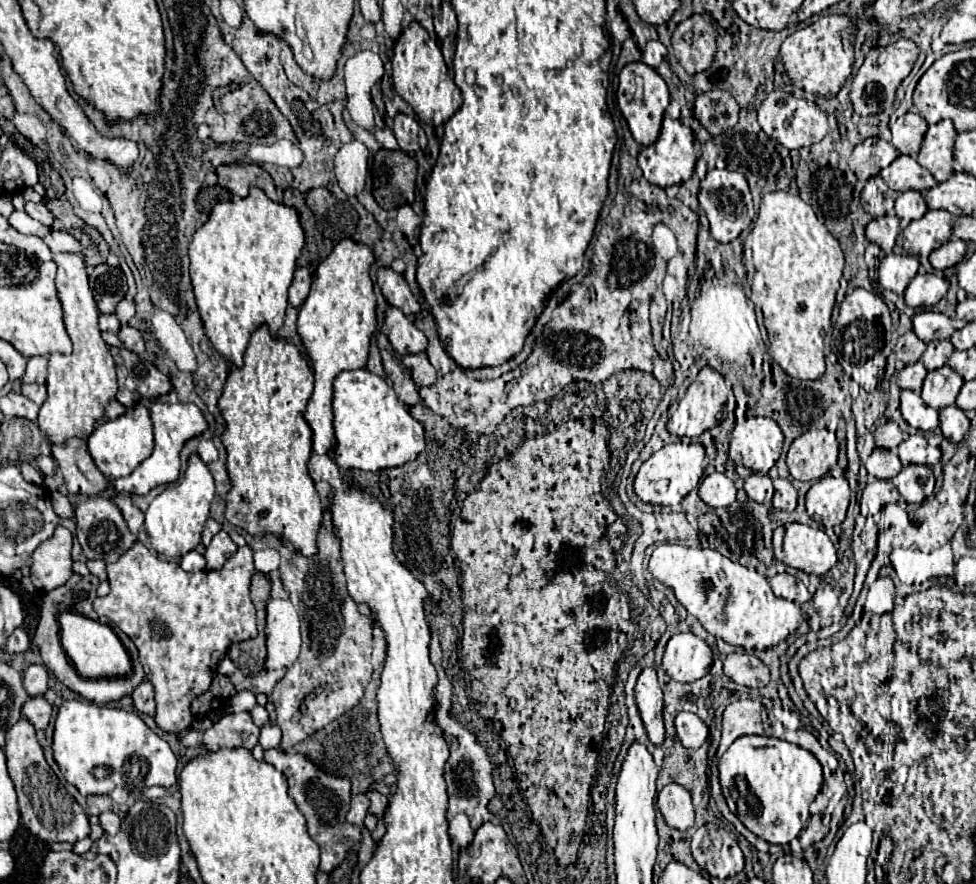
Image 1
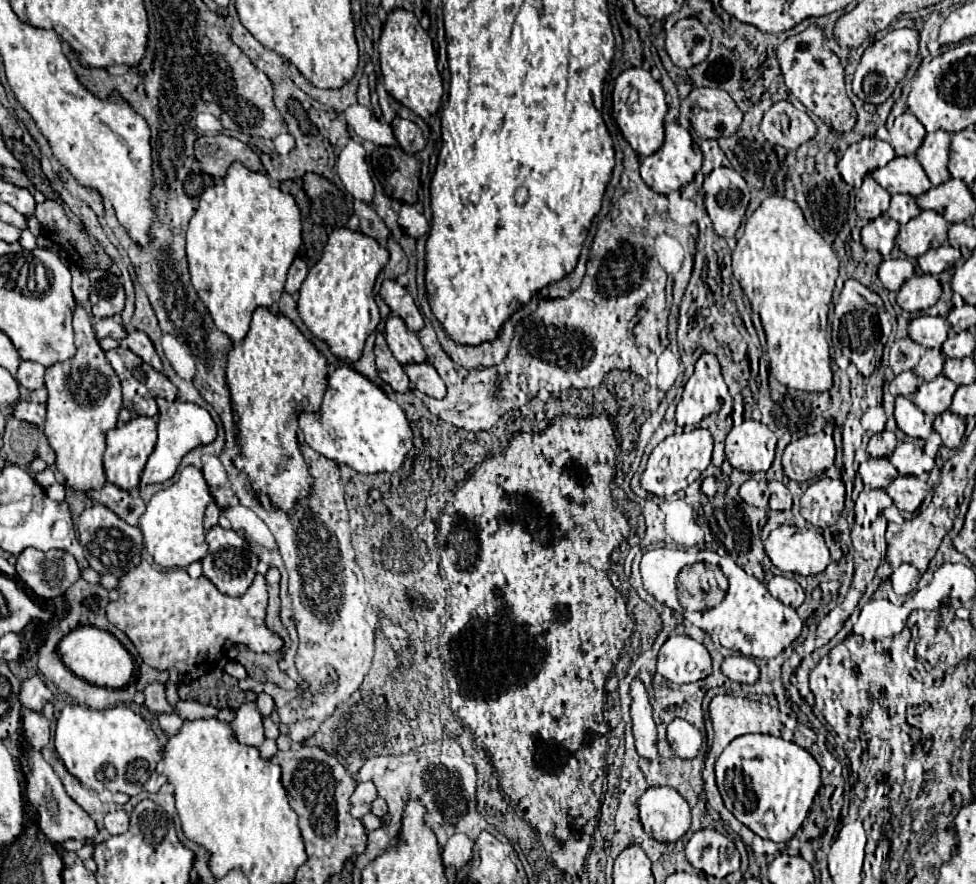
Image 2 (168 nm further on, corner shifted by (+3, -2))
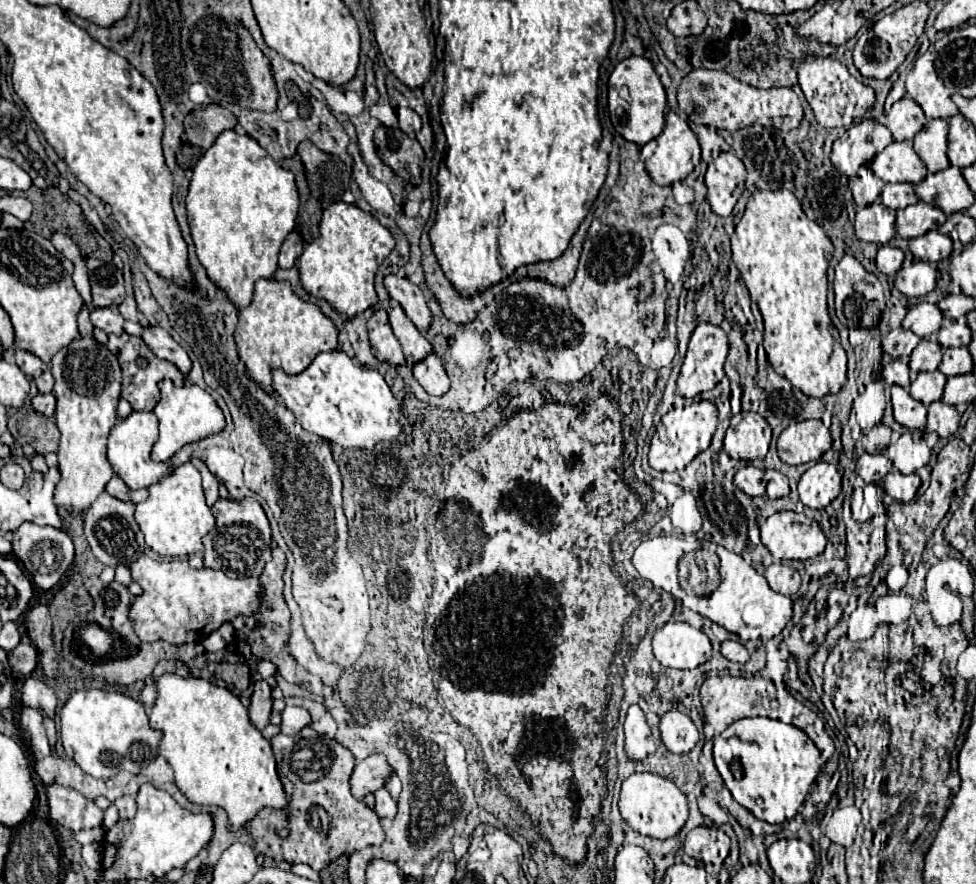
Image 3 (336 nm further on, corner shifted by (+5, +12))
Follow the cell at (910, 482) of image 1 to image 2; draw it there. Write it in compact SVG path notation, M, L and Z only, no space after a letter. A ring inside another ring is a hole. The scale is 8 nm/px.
M897 476L887 488L885 492L891 496L893 504L901 510L901 512L915 512L921 502L925 500L925 492L927 492L927 484L921 478L915 476Z

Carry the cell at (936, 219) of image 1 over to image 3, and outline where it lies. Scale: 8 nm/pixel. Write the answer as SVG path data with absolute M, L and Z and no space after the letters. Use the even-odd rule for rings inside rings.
M917 202L909 208L897 210L897 234L905 240L923 236L929 230L937 230L945 222L945 212L937 206L931 206L927 202Z

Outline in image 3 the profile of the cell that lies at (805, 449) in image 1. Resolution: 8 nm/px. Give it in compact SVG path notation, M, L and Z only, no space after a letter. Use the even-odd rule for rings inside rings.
M821 420L791 422L777 440L779 458L789 466L819 460L832 446L829 428Z

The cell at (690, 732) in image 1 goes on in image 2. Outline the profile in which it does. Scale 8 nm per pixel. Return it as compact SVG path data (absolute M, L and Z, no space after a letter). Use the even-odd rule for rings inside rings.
M675 718L669 726L667 726L667 742L673 750L675 756L683 758L683 760L691 760L699 754L701 750L701 734L695 726L691 726L689 722Z

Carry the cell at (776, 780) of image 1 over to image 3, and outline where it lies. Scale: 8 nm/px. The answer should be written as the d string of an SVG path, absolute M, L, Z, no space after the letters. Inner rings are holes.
M771 718L733 722L713 740L713 759L731 796L769 824L783 824L797 814L823 766L817 746L805 732Z

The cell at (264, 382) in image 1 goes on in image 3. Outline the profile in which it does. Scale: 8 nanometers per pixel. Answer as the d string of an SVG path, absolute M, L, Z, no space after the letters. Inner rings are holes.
M257 280L253 302L239 312L235 344L251 382L263 392L273 394L271 372L281 368L285 374L301 374L317 354L337 348L337 328L315 304L299 300L289 282Z

